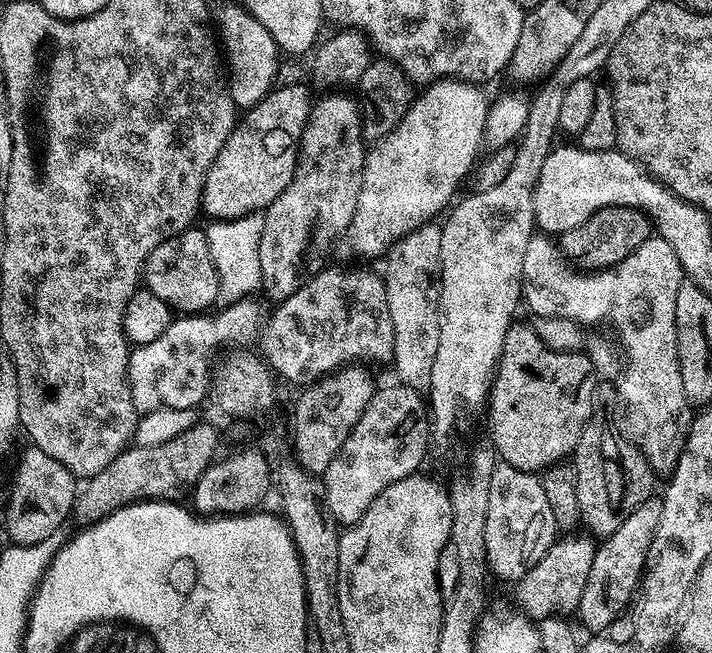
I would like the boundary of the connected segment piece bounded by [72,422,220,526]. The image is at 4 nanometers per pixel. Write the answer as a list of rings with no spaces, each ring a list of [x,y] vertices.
[[[198,422],[188,430],[182,430],[178,438],[162,442],[162,446],[125,448],[118,458],[114,458],[114,462],[110,462],[110,466],[106,466],[106,470],[83,481],[76,494],[76,504],[72,507],[74,520],[77,520],[77,525],[91,526],[128,504],[146,500],[183,501],[196,487],[198,478],[202,478],[212,461],[217,459],[216,447],[219,444],[220,436],[215,426]]]

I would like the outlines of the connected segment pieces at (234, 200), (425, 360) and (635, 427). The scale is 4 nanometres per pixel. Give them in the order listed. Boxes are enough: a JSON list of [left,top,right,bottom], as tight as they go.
[[202,84,314,220],[382,222,442,391],[522,234,690,474]]

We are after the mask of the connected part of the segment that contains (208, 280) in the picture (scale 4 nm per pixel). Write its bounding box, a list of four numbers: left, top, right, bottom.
[146,226,220,313]

